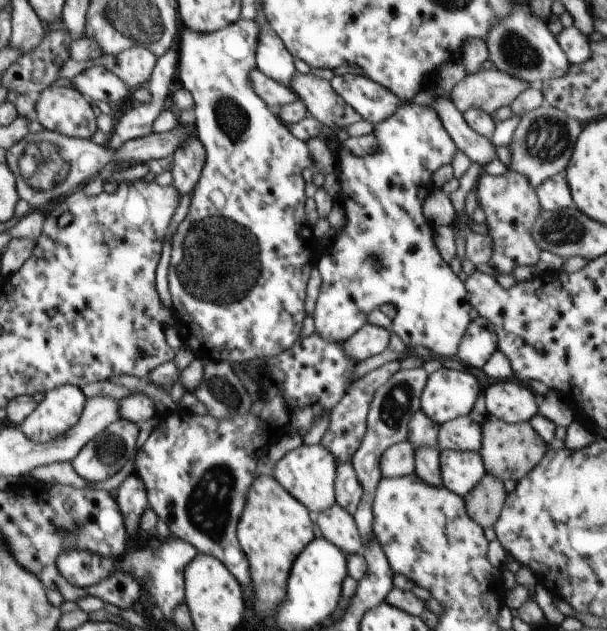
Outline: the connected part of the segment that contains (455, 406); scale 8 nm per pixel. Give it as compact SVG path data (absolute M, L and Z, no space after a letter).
M442 368L428 375L420 398L420 411L435 423L445 424L457 417L469 416L481 392L477 379L471 373Z

